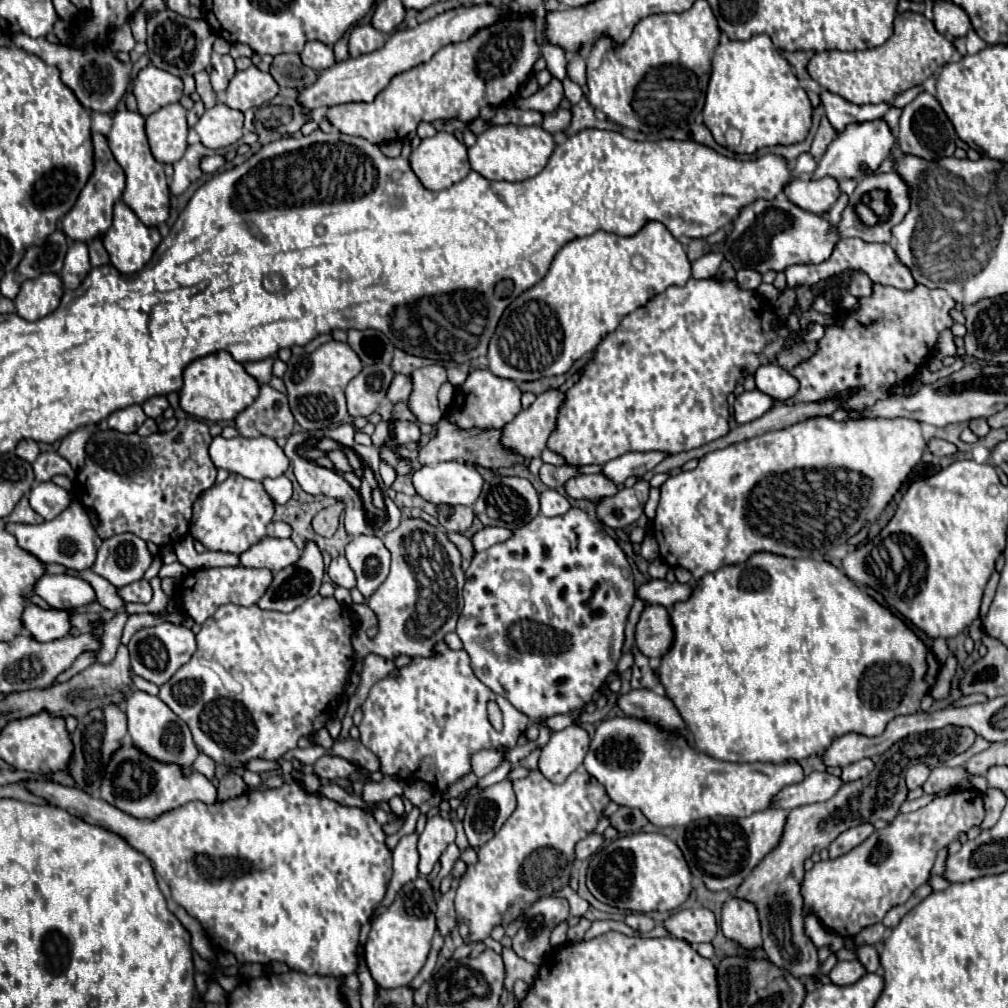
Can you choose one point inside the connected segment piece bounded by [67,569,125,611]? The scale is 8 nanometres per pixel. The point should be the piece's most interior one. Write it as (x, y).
(107, 595)

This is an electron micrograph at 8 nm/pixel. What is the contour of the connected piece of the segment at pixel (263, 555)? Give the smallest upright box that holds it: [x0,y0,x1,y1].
[239,537,299,571]

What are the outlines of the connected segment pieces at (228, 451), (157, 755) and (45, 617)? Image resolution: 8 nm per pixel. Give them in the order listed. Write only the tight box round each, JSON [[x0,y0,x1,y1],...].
[[209,437,289,481],[125,691,197,771],[23,605,71,641]]

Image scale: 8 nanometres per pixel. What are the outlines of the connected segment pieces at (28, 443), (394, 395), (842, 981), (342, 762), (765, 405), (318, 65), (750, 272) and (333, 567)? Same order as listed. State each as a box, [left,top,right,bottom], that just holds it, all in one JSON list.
[[15,439,39,463],[387,375,411,403],[829,959,865,985],[311,753,361,781],[735,389,773,423],[301,41,335,71],[737,269,761,289],[329,557,355,589]]

